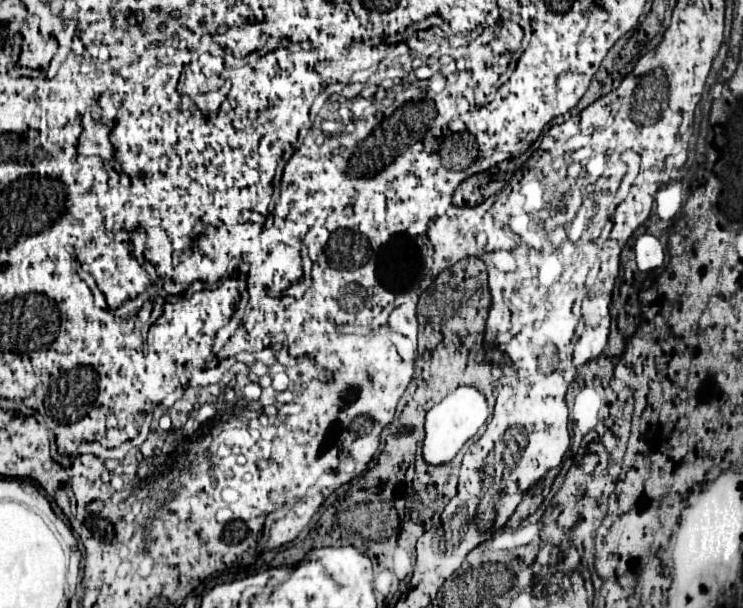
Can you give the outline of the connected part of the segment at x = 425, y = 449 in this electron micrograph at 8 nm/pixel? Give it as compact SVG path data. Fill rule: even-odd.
M458 387L450 395L446 395L440 403L436 403L428 413L426 413L426 423L424 423L424 441L422 441L422 457L424 463L430 467L440 467L446 465L454 455L462 449L462 445L478 433L478 429L484 425L488 419L488 405L486 399L480 391L474 387Z

